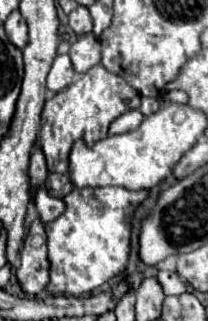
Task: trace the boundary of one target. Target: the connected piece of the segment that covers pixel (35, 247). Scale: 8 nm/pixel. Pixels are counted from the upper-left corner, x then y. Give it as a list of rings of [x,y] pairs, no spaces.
[[[27,237],[21,249],[21,265],[17,269],[17,279],[27,295],[41,293],[49,283],[49,261],[47,245],[41,239]]]

